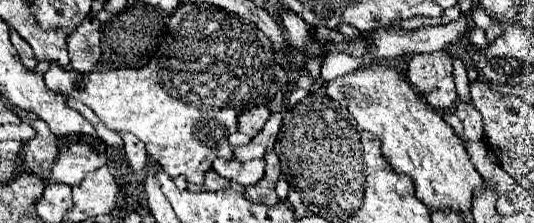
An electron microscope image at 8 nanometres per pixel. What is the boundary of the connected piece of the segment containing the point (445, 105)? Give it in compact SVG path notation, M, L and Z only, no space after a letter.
M447 52L417 54L409 62L407 80L435 110L451 110L457 98L453 84L453 66Z

